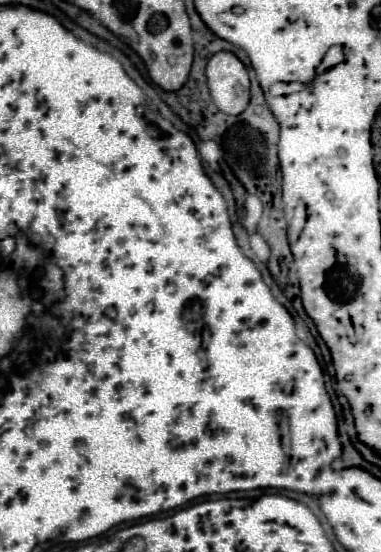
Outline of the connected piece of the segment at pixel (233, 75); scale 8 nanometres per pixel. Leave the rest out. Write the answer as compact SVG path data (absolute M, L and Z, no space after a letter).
M217 52L207 64L207 84L215 106L231 116L249 104L249 74L233 52Z

